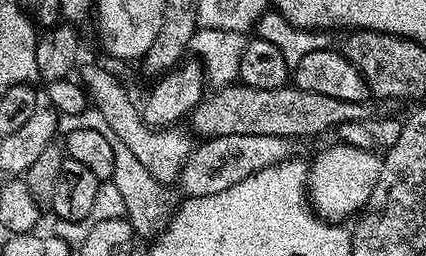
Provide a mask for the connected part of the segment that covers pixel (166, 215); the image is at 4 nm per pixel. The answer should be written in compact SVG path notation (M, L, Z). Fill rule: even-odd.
M89 106L81 114L62 114L58 117L58 131L62 135L71 133L72 130L93 128L99 130L99 134L103 134L103 138L110 143L111 150L114 151L115 174L113 175L111 184L112 187L115 186L119 194L119 198L125 208L124 215L126 219L131 222L134 233L140 239L141 237L147 238L146 240L156 239L165 231L175 212L175 204L173 206L172 202L167 200L168 189L166 185L151 176L150 172L143 167L142 163L128 149L128 145L109 128L109 123L103 117L103 114L93 106Z

